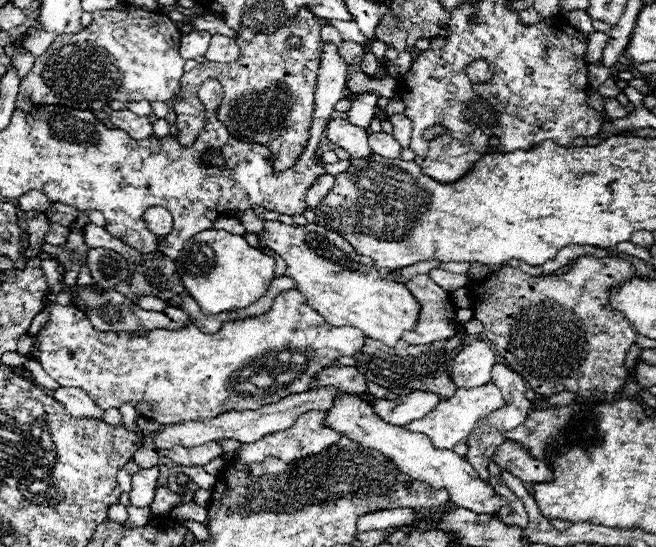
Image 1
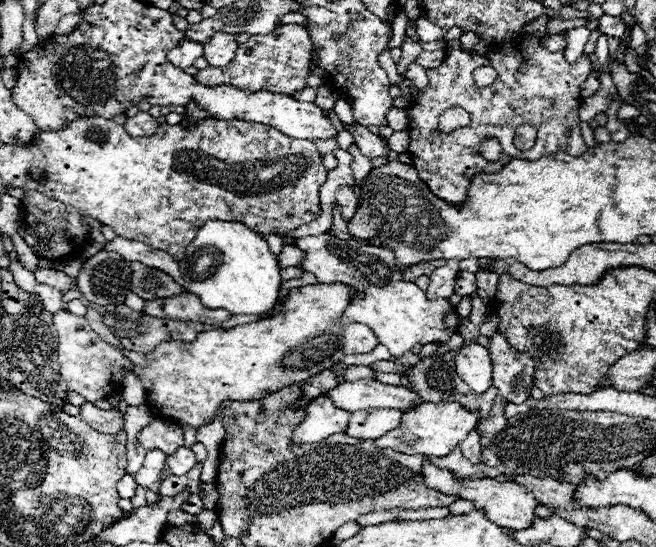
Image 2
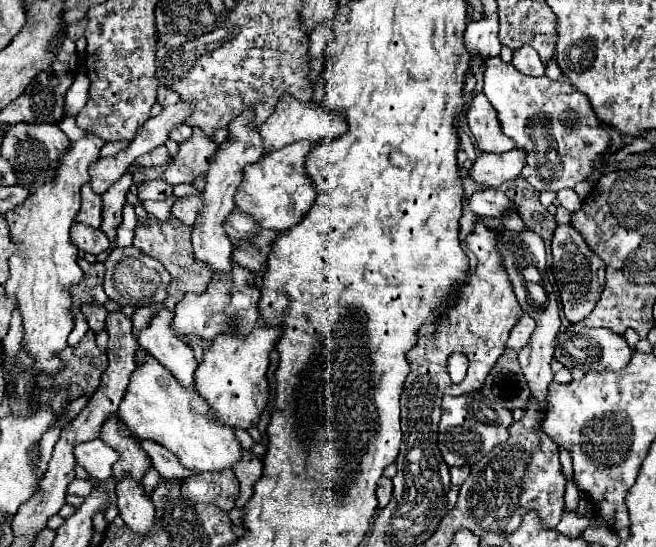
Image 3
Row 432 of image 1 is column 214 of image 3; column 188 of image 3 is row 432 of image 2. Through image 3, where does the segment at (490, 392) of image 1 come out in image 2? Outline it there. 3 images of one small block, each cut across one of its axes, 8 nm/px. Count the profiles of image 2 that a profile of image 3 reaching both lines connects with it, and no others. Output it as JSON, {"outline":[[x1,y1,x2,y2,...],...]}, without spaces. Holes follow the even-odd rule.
{"outline":[[422,402,422,406,406,412,398,428,390,430,376,440,378,448,392,448,402,454,424,454,424,456,448,456,478,424,478,410,470,412,458,402]]}

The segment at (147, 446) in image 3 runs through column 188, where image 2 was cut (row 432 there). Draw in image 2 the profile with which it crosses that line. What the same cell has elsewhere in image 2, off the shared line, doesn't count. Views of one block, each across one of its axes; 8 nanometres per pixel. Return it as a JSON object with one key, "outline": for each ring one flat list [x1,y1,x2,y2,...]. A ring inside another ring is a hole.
{"outline":[[472,430,466,436,466,440,460,442,460,450,470,462,480,462,482,460,482,456,480,456,482,454,482,446,480,446,480,436,478,436,476,430]]}

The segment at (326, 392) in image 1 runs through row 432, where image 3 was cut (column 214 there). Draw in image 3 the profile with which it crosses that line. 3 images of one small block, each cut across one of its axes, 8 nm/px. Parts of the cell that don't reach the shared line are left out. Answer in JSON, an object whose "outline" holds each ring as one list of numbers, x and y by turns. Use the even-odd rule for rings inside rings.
{"outline":[[244,112,242,116,238,116,230,126,230,138,222,146,218,146,218,154,214,154,214,158,204,174,206,186,202,192,202,210,194,222,194,232,192,232,194,256,202,262,208,262,212,272,220,272,220,274,226,274,232,268,230,256,232,256,234,246,228,240,222,224,224,224,226,216,234,210,234,194,236,194,236,188,242,180,242,168,258,162,264,154,262,138,250,126,250,118,252,118,252,112]]}

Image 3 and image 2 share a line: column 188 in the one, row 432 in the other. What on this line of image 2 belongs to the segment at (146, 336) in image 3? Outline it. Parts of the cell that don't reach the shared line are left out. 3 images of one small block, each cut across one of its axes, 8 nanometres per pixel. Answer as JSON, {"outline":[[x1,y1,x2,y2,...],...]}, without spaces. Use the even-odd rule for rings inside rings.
{"outline":[[360,410,358,414,352,414,346,434,360,440,376,440,386,432,398,428,402,414,406,412,408,410]]}

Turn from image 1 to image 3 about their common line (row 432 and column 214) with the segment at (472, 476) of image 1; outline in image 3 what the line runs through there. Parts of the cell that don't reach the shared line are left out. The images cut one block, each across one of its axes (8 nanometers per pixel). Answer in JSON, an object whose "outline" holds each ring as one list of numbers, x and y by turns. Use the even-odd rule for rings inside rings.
{"outline":[[256,324,256,328,244,338,234,338,228,334,214,338,212,348,204,352,204,360,194,372,196,392,208,402,210,410,214,410,214,414,226,422,226,426,248,430,260,422,270,398,266,380,268,354,274,350,278,338,280,328]]}

